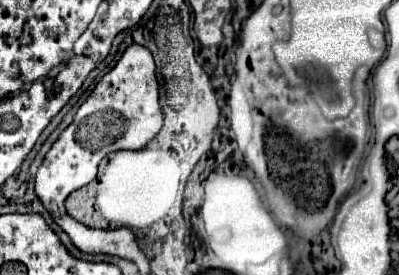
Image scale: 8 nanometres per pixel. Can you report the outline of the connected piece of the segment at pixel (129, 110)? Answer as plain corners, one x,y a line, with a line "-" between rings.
132,43
126,47
126,51
122,53
122,57
118,59
116,67
112,71
108,71
100,83
94,87
94,91
86,97
86,101
78,107
74,121
64,129
64,133
60,135
60,139
52,145
52,149
46,153
38,173
36,173
36,195
38,199
44,203
44,207
52,213
54,221
68,233
68,237
72,239
72,243
82,249
84,253
100,253
98,251
98,235
110,235
110,229
92,229
82,225
80,221
72,219
66,209
64,209
64,201
66,197
82,187
84,183
88,185
94,175
90,175
90,169
96,169
100,165
100,161
109,153
120,150
136,150
144,147
148,141
152,141
158,131
164,125
164,113
160,107
160,91
158,91
158,79
156,79
156,67
154,67
154,57
148,51
148,47

